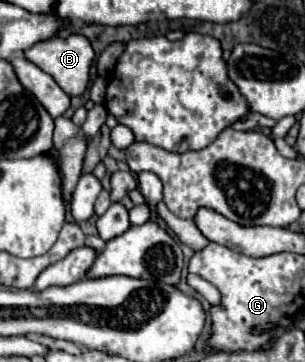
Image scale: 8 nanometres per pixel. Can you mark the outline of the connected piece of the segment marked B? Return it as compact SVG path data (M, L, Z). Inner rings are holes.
M68 35L68 37L54 37L48 41L40 41L34 47L26 49L24 57L34 65L38 65L48 75L52 75L54 81L60 85L60 89L66 91L70 97L78 97L86 91L90 79L90 65L94 61L94 51L84 35Z

